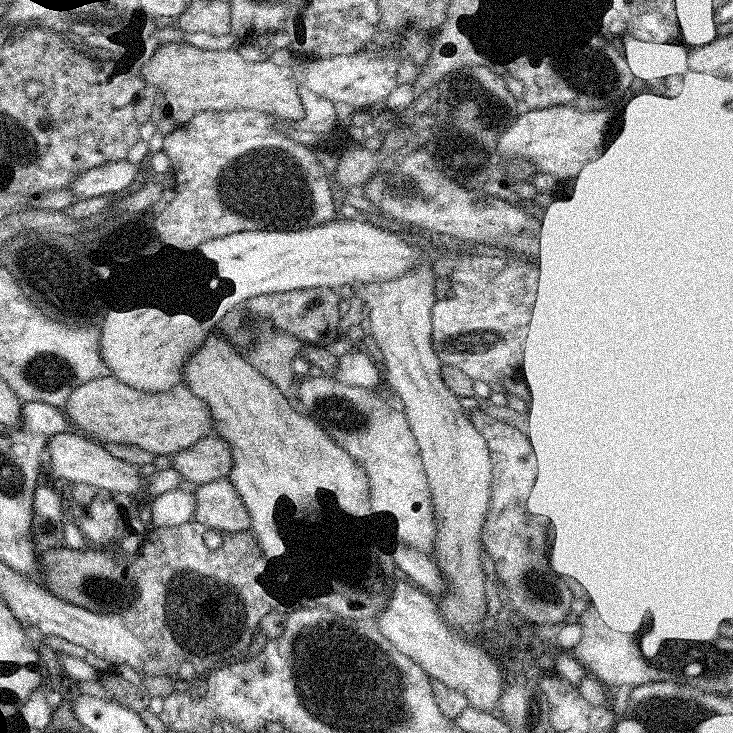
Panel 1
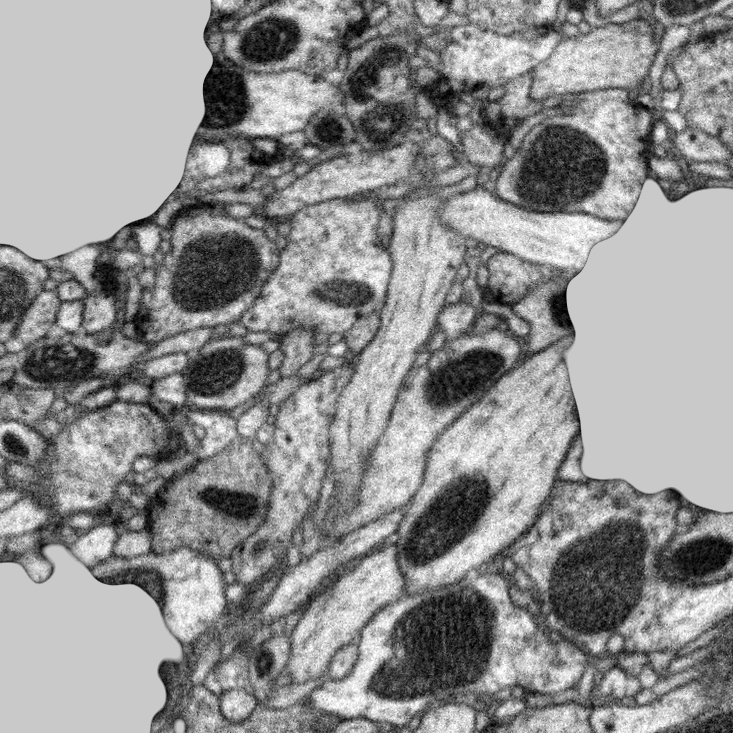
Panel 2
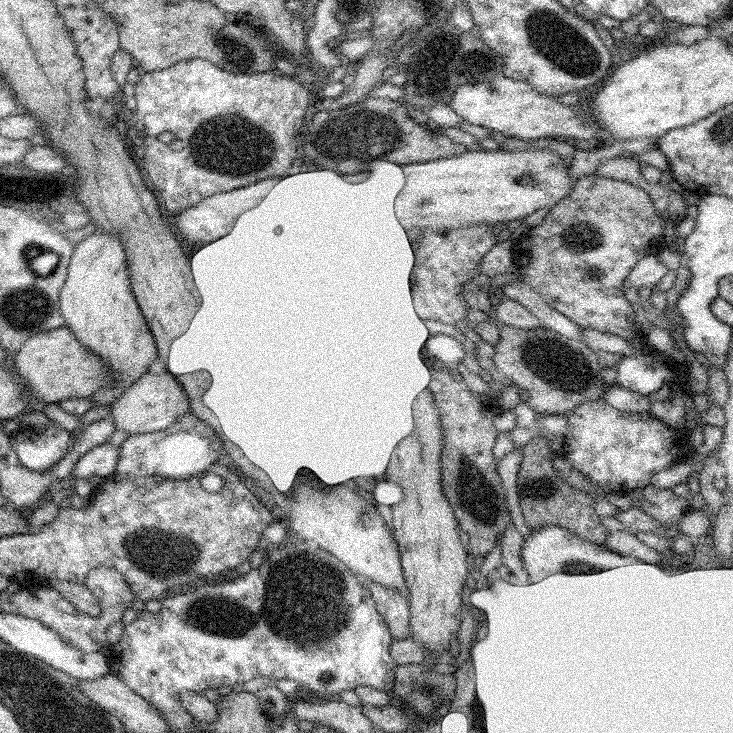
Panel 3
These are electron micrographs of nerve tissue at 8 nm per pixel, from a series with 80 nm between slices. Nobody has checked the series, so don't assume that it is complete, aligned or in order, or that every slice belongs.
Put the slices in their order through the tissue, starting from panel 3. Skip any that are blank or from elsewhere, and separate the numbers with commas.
3, 1, 2

